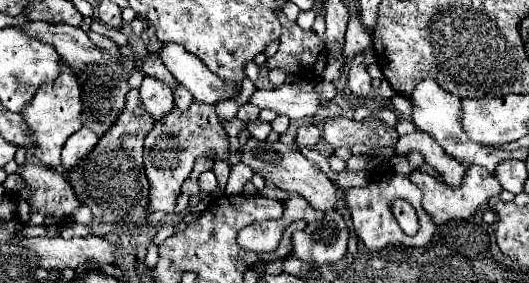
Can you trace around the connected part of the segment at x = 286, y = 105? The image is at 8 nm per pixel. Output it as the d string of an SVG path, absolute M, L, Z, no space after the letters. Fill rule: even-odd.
M301 80L299 84L283 84L273 90L255 90L249 102L257 108L271 108L277 114L285 114L293 120L315 116L319 108L329 106L329 102L323 104L323 100L319 98L315 84L307 80Z

